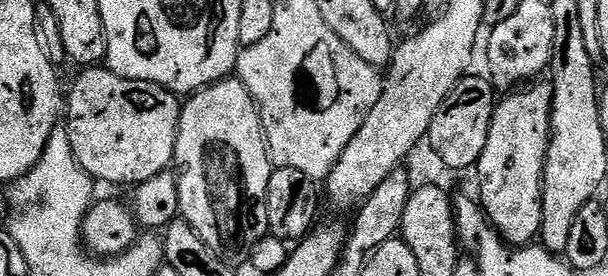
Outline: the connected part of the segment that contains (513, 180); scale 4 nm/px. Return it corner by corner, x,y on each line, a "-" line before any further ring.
535,81
522,89
515,89
495,104
493,121
489,125
489,141
477,164
479,171
478,202
487,214
487,222
499,232
503,242
514,247
534,244
539,237
543,220
543,170
551,140
551,102
553,89
550,82

